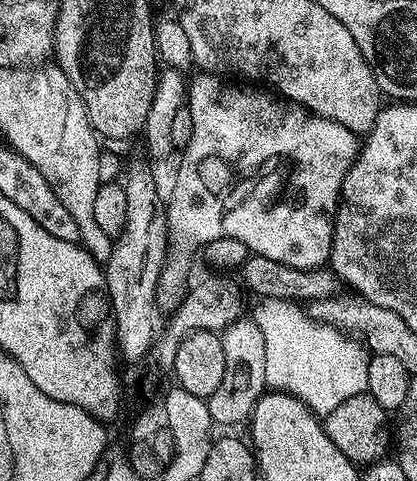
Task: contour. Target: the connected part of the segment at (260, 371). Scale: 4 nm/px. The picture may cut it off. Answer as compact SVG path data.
M238 317L226 326L221 337L225 348L225 376L221 376L217 392L206 399L209 416L219 428L246 423L255 411L257 400L268 389L265 380L265 336L261 336L261 328L257 328L254 317Z

